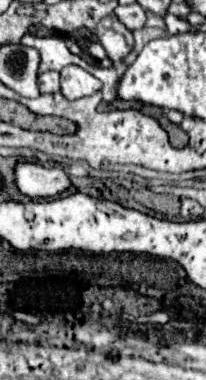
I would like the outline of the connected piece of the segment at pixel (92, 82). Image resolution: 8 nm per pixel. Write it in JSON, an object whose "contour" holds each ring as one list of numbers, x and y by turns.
{"contour":[[66,66,60,72,60,76,62,76,62,80,60,80,62,94,68,100,84,98,84,96,90,96,90,94,102,90,102,82,80,66]]}

